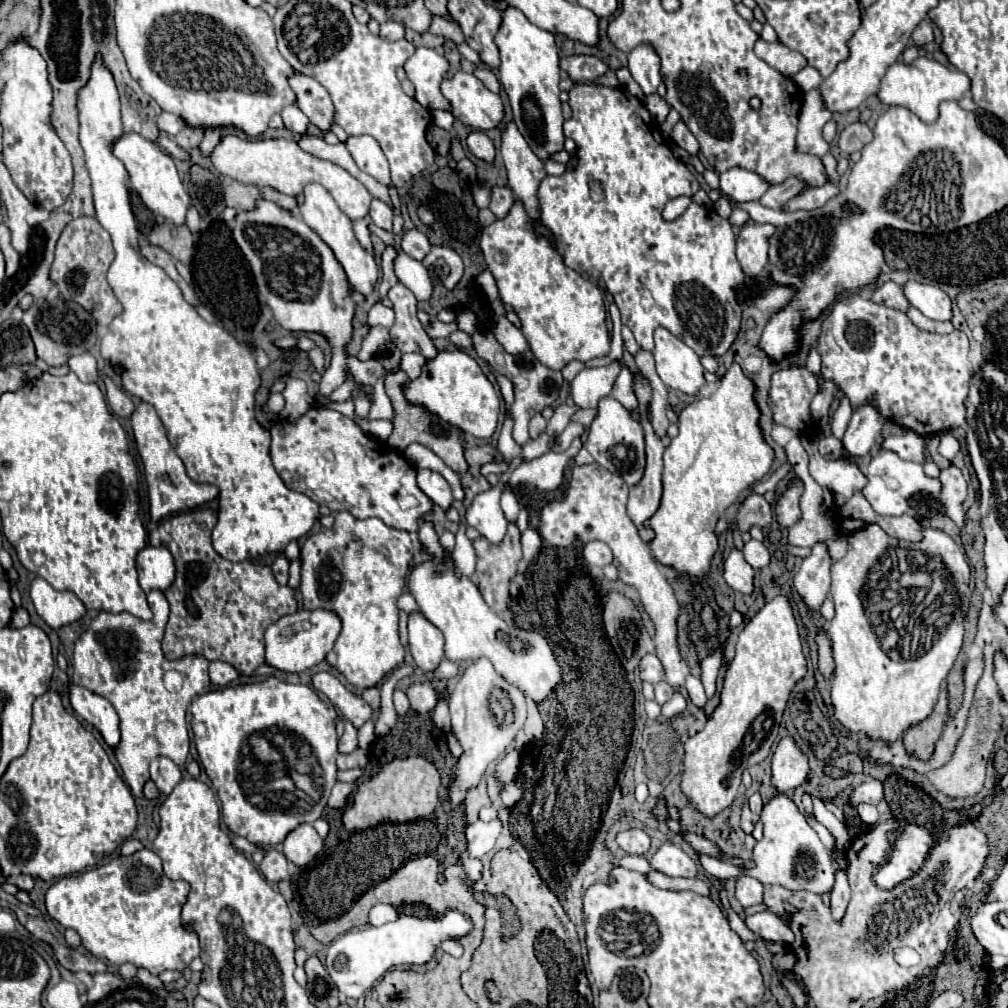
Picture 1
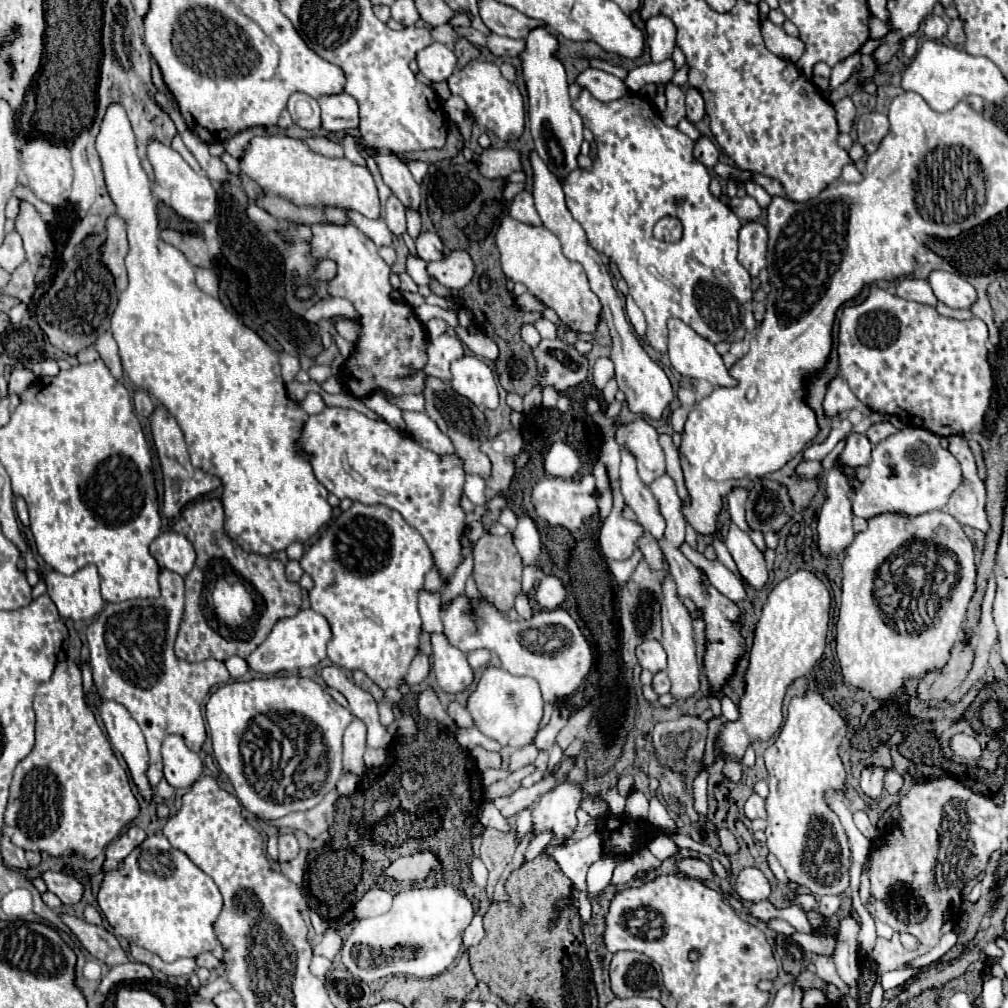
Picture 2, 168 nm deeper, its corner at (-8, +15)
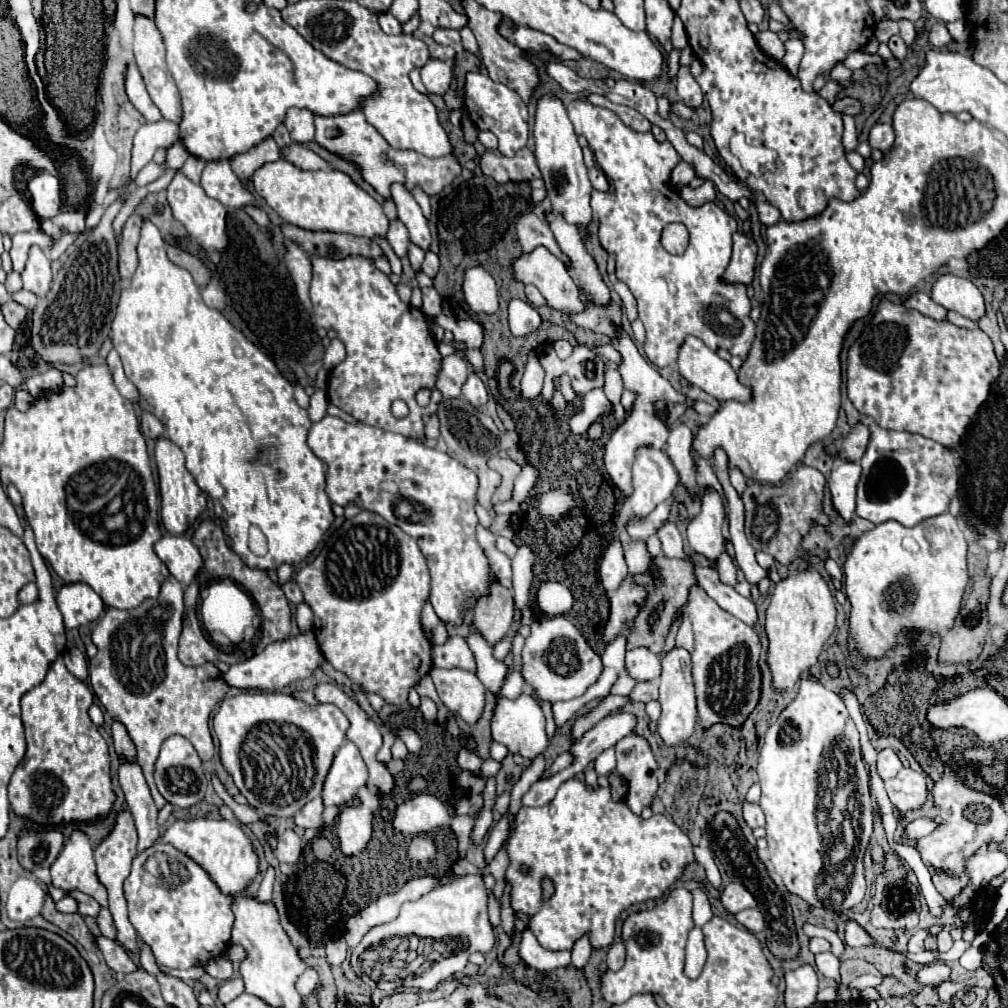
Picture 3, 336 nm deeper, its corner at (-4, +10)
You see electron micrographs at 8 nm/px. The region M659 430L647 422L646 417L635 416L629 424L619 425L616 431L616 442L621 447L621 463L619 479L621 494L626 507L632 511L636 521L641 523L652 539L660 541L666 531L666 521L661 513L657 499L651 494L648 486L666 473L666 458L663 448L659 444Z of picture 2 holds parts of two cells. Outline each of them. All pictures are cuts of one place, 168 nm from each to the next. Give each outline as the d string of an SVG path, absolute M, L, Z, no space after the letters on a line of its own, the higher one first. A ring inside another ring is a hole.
M635 416L630 424L619 425L616 431L617 444L633 454L640 480L647 487L666 473L666 458L659 438L659 430L640 416Z
M622 447L620 451L620 491L625 499L626 507L629 507L635 515L636 521L641 523L645 531L651 534L652 539L660 541L666 531L666 521L657 499L653 497L651 490L645 483L640 480L633 454Z

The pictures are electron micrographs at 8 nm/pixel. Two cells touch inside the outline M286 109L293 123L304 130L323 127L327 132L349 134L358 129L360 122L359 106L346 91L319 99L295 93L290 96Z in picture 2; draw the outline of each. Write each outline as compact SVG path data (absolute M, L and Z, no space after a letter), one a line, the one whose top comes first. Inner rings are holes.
M346 91L342 94L323 95L318 99L320 107L321 127L327 132L355 132L358 129L359 106Z
M295 93L290 96L286 109L293 123L304 130L316 130L321 127L318 99L308 94Z

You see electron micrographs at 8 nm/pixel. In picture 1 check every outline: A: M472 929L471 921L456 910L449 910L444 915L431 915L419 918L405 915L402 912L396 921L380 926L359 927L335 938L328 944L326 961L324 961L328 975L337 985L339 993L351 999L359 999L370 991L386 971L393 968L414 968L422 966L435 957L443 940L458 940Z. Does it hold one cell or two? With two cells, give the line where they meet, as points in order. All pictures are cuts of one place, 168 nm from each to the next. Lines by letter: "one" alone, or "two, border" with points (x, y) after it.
A: one

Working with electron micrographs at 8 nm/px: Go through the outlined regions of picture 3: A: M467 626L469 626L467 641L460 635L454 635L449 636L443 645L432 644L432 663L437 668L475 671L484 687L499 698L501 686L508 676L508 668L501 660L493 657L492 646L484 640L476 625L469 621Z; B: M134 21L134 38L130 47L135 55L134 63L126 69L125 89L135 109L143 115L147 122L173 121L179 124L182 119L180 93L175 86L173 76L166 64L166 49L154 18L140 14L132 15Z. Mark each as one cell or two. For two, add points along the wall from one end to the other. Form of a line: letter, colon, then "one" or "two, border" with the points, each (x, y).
A: two, border (467, 641), (466, 643), (474, 657), (475, 670)
B: two, border (135, 63), (151, 102), (164, 119)

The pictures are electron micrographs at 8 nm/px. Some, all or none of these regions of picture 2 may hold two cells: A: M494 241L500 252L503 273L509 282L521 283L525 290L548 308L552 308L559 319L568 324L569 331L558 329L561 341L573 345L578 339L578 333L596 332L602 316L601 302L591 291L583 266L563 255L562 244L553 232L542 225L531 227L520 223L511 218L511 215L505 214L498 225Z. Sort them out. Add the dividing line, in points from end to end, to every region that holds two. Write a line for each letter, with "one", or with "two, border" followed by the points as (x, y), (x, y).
A: one

